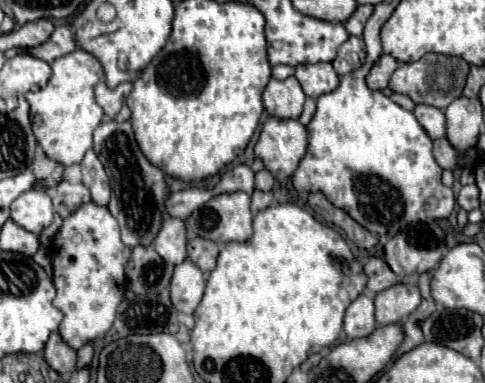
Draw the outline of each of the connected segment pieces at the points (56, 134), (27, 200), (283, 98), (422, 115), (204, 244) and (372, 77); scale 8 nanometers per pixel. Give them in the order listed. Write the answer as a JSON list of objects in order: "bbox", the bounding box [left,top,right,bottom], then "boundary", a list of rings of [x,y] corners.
[{"bbox":[28,50,104,166],"boundary":[[[74,50],[68,56],[56,58],[52,64],[52,78],[38,92],[28,92],[30,116],[42,116],[40,126],[32,126],[32,132],[48,158],[62,166],[80,164],[86,150],[92,148],[92,132],[104,120],[102,108],[94,100],[94,86],[104,78],[102,64],[84,50]]]},{"bbox":[12,190,52,234],"boundary":[[[28,190],[12,202],[12,220],[32,234],[40,234],[52,224],[52,200],[42,190]]]},{"bbox":[262,76,304,118],"boundary":[[[294,76],[286,80],[272,78],[262,94],[266,112],[276,118],[298,118],[302,114],[304,98],[300,82]]]},{"bbox":[412,104,444,140],"boundary":[[[416,104],[416,108],[412,112],[432,140],[444,136],[444,112],[440,108],[426,106],[426,104]]]},{"bbox":[188,238,220,276],"boundary":[[[192,238],[188,242],[188,258],[208,276],[212,272],[212,268],[216,266],[216,258],[218,258],[220,246],[212,240],[206,238]]]},{"bbox":[366,54,398,90],"boundary":[[[382,54],[370,68],[368,76],[366,76],[366,84],[368,88],[372,90],[384,90],[388,86],[388,80],[392,76],[392,72],[398,68],[398,62],[388,56],[388,54]]]}]

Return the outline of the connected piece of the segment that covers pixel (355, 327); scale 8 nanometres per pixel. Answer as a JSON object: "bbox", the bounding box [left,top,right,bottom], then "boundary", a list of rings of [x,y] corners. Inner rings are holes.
{"bbox":[344,294,376,338],"boundary":[[[360,294],[348,308],[344,316],[344,332],[348,338],[368,336],[376,328],[374,322],[374,302],[372,298]]]}

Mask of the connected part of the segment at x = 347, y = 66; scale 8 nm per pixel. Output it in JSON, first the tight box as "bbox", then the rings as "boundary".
{"bbox":[334,36,366,76],"boundary":[[[350,36],[338,50],[338,56],[334,60],[334,70],[338,76],[344,76],[356,68],[360,68],[366,62],[366,50],[364,40]]]}

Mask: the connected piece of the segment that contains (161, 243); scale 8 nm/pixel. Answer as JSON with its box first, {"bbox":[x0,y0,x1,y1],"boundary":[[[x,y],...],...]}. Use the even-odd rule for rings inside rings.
{"bbox":[154,218,186,264],"boundary":[[[170,218],[162,222],[162,228],[154,240],[156,252],[168,264],[180,264],[186,260],[186,228],[178,218]]]}

